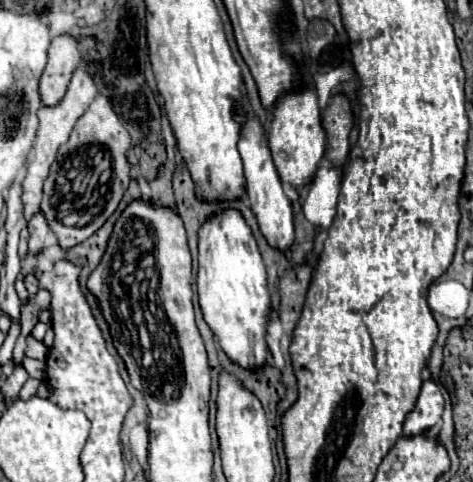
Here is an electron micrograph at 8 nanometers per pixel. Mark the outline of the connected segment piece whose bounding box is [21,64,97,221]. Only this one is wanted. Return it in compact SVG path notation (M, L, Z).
M79 64L71 76L69 88L65 92L65 96L61 98L59 104L55 106L41 106L37 116L39 116L39 128L37 128L37 140L35 140L35 152L31 156L29 168L27 168L27 176L23 180L23 200L24 214L27 221L40 210L40 204L43 198L43 180L47 178L51 160L55 158L55 152L59 150L61 144L65 144L69 140L71 128L73 124L79 120L79 116L89 108L91 100L97 96L97 86L95 86L95 78L87 72L85 64Z

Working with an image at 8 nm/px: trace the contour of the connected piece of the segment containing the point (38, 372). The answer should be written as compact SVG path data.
M25 357L22 365L27 370L30 377L37 378L41 381L45 379L45 362Z

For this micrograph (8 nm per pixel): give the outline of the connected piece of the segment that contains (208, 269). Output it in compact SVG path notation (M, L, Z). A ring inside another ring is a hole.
M225 210L213 216L199 230L197 292L203 318L227 358L239 368L261 370L269 358L265 336L269 314L273 312L271 292L267 288L267 272L257 242L237 210Z

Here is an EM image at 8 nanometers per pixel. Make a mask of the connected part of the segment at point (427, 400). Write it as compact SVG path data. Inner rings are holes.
M427 378L423 380L415 408L407 414L403 422L403 436L415 436L419 432L431 430L433 426L437 426L441 414L443 414L443 396L437 384L431 378Z

